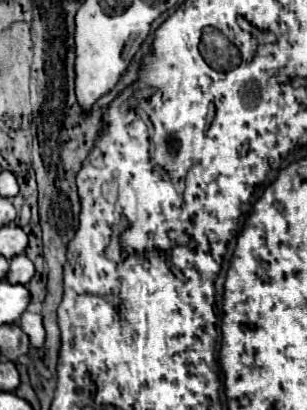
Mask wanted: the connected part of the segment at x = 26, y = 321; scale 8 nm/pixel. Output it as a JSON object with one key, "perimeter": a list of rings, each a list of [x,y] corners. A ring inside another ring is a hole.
{"perimeter":[[[28,310],[20,318],[20,326],[30,336],[32,348],[42,348],[44,346],[46,330],[44,330],[44,324],[42,322],[44,322],[42,320],[42,314],[34,314],[34,312],[28,312]]]}

